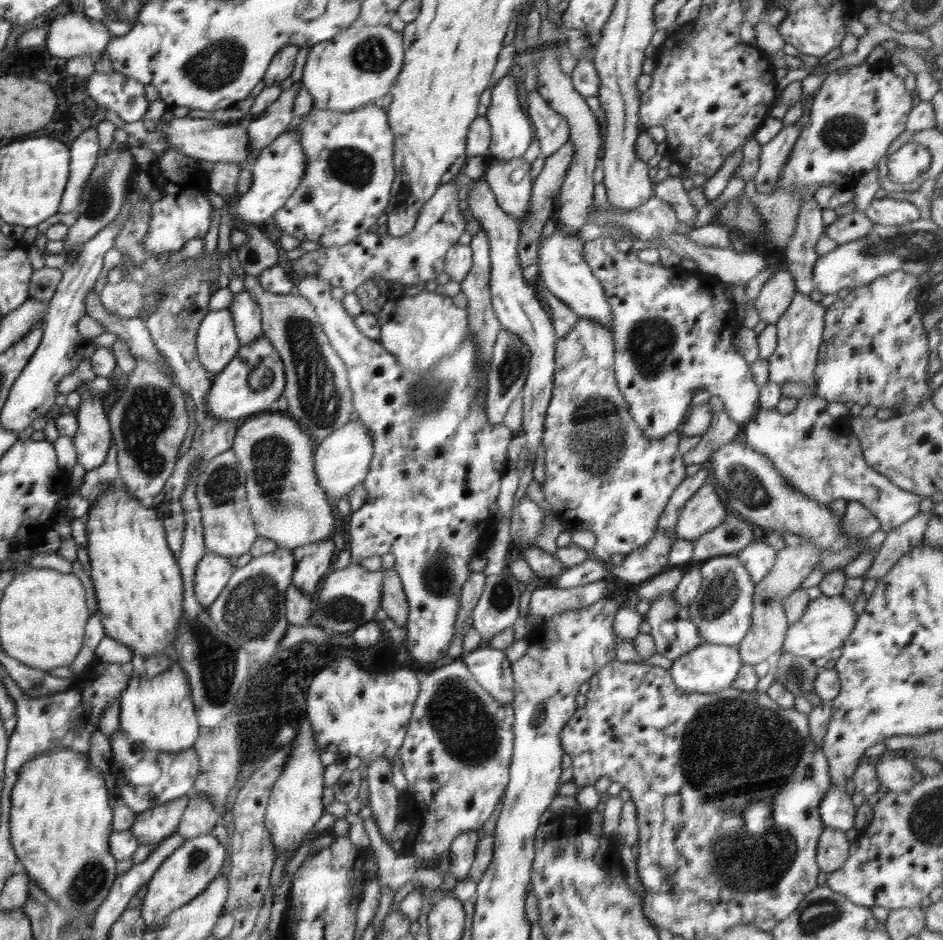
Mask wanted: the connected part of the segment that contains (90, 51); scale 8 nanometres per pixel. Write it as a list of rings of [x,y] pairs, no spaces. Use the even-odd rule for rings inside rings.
[[[81,12],[56,17],[47,30],[45,44],[48,52],[64,59],[80,55],[96,58],[107,52],[113,38],[107,25]]]

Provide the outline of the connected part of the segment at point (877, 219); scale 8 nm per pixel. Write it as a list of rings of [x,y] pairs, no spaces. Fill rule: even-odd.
[[[888,197],[874,199],[864,215],[873,223],[882,225],[904,225],[920,219],[920,210],[909,201],[900,201]]]

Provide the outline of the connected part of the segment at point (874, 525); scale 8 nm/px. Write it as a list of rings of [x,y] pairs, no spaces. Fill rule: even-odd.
[[[852,500],[847,502],[846,513],[843,518],[843,532],[853,536],[853,538],[863,538],[870,536],[881,530],[880,522],[876,516],[870,513],[870,509],[864,507],[862,502]]]

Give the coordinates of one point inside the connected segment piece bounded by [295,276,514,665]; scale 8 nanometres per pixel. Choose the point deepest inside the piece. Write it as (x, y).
(436, 468)

